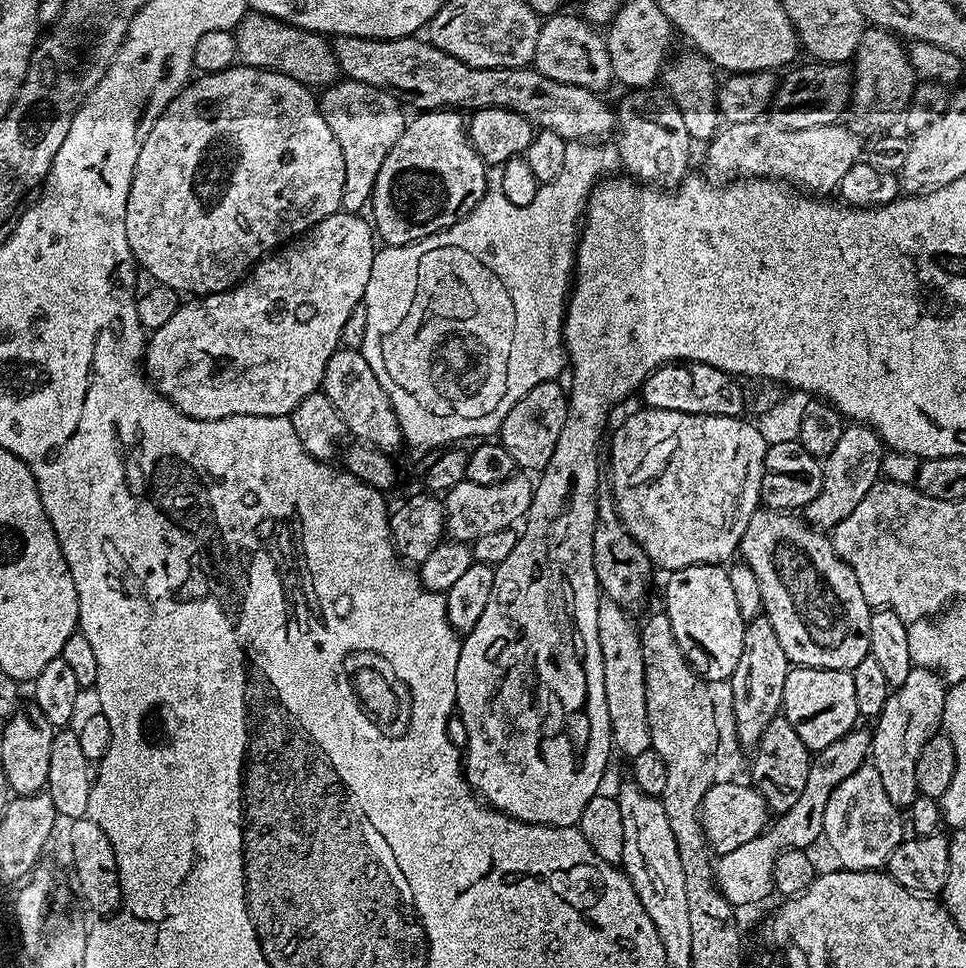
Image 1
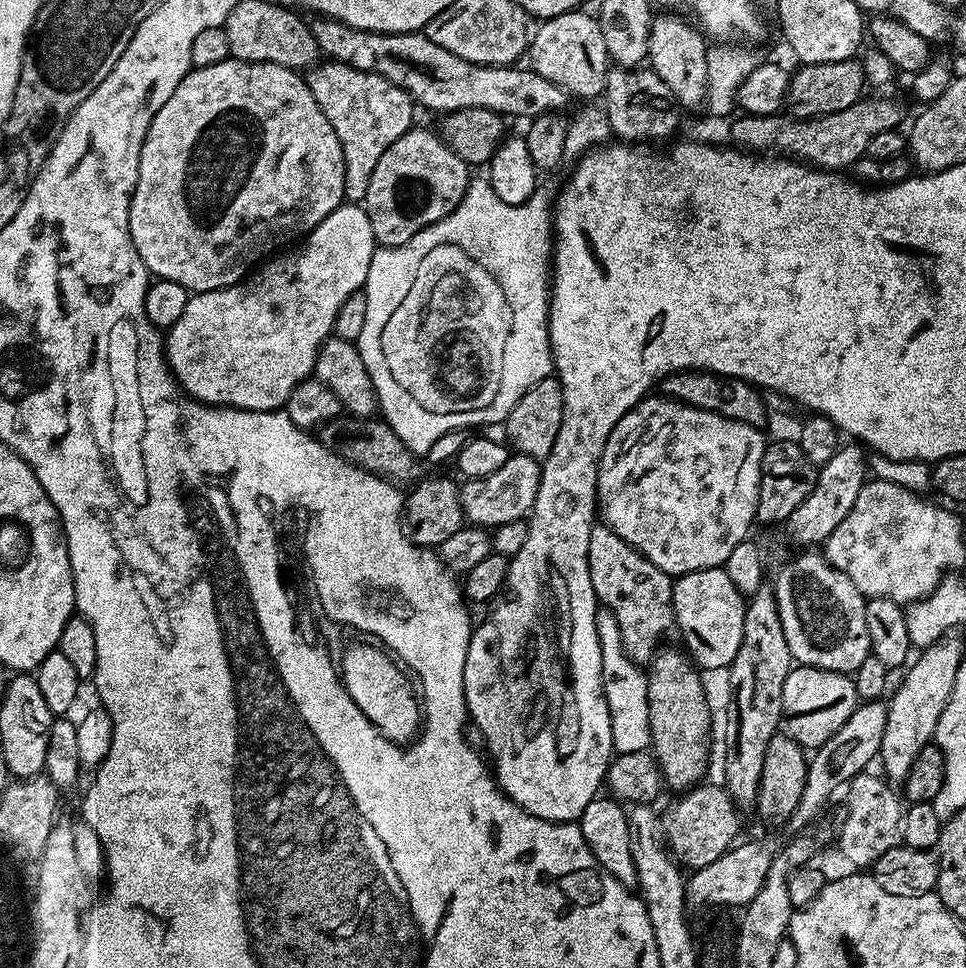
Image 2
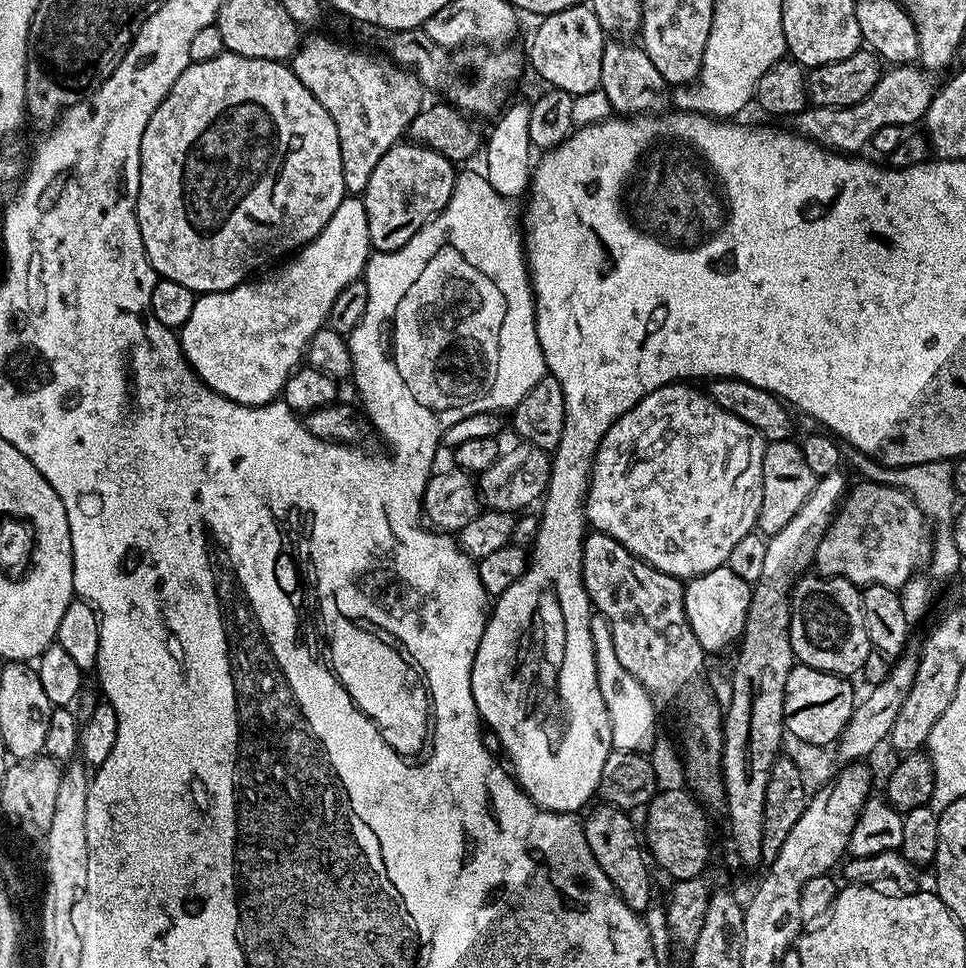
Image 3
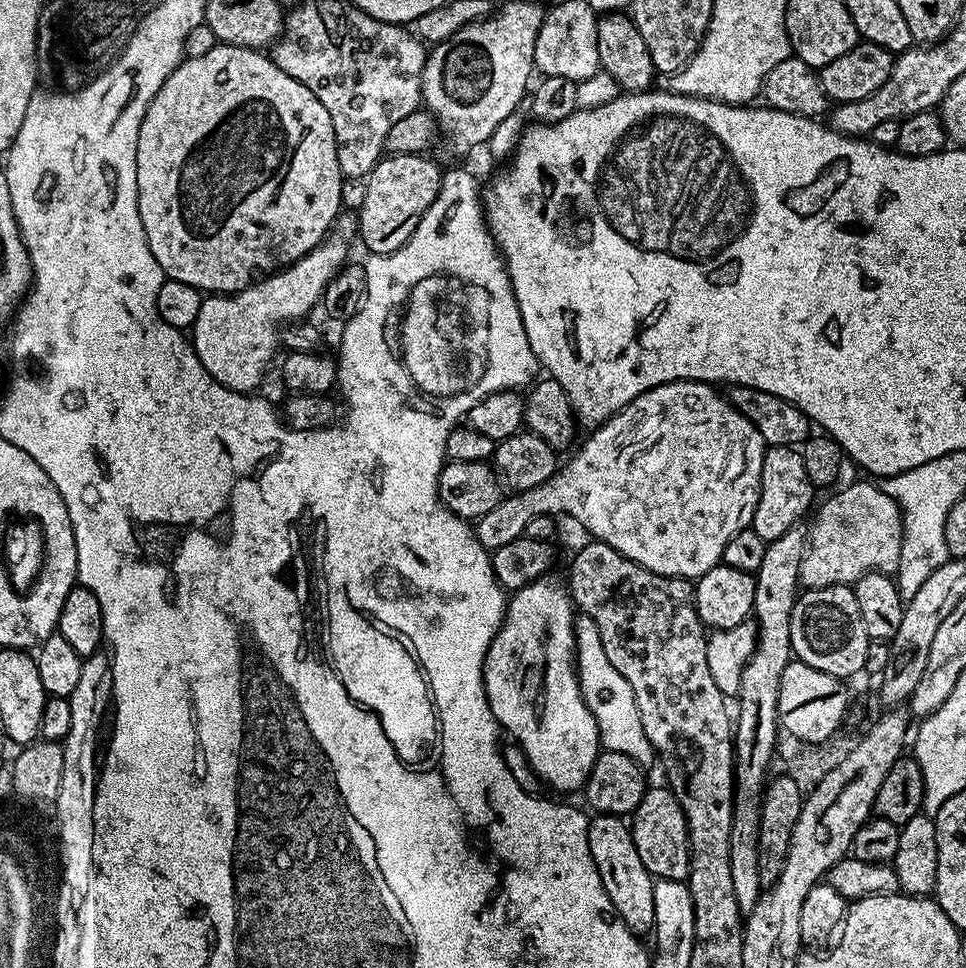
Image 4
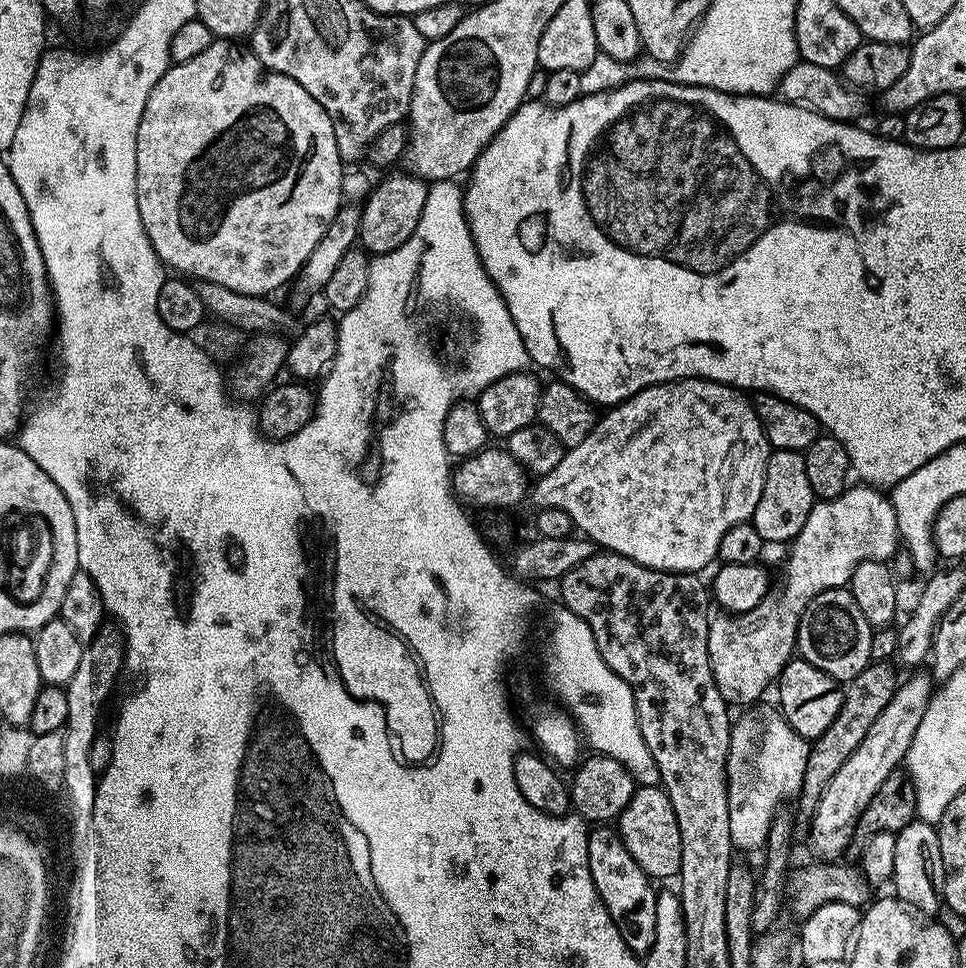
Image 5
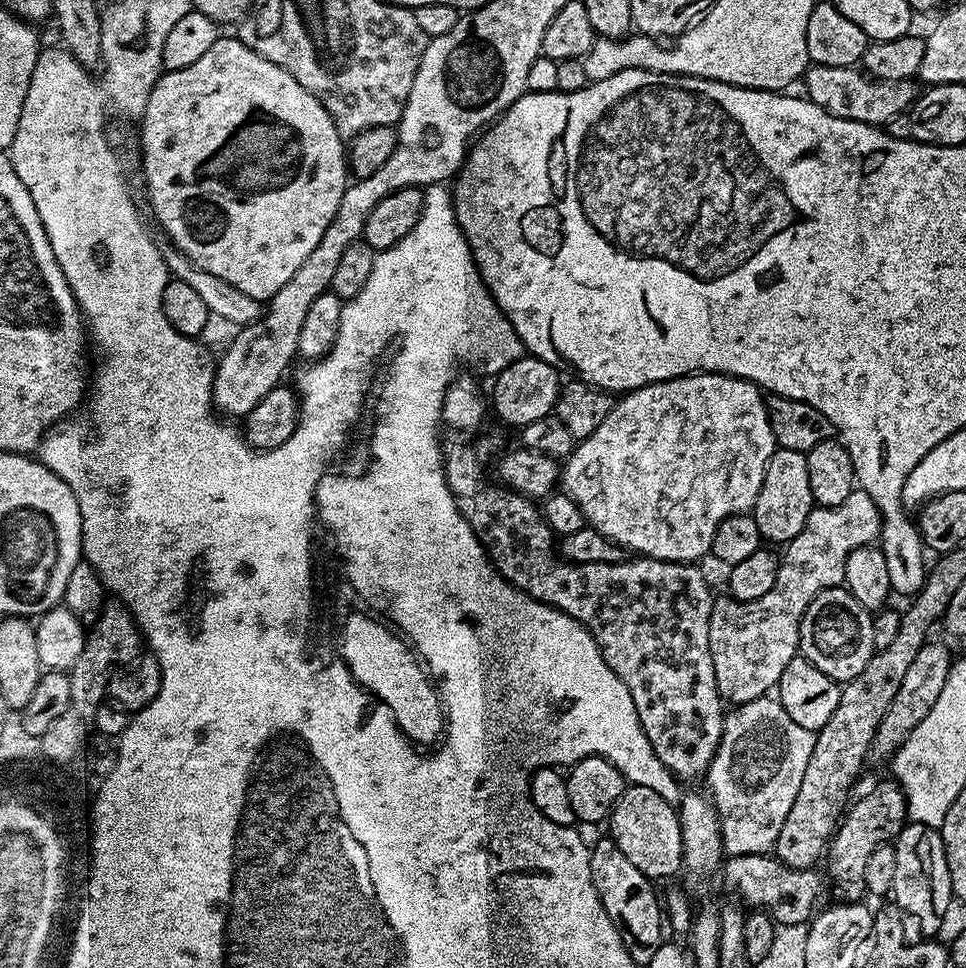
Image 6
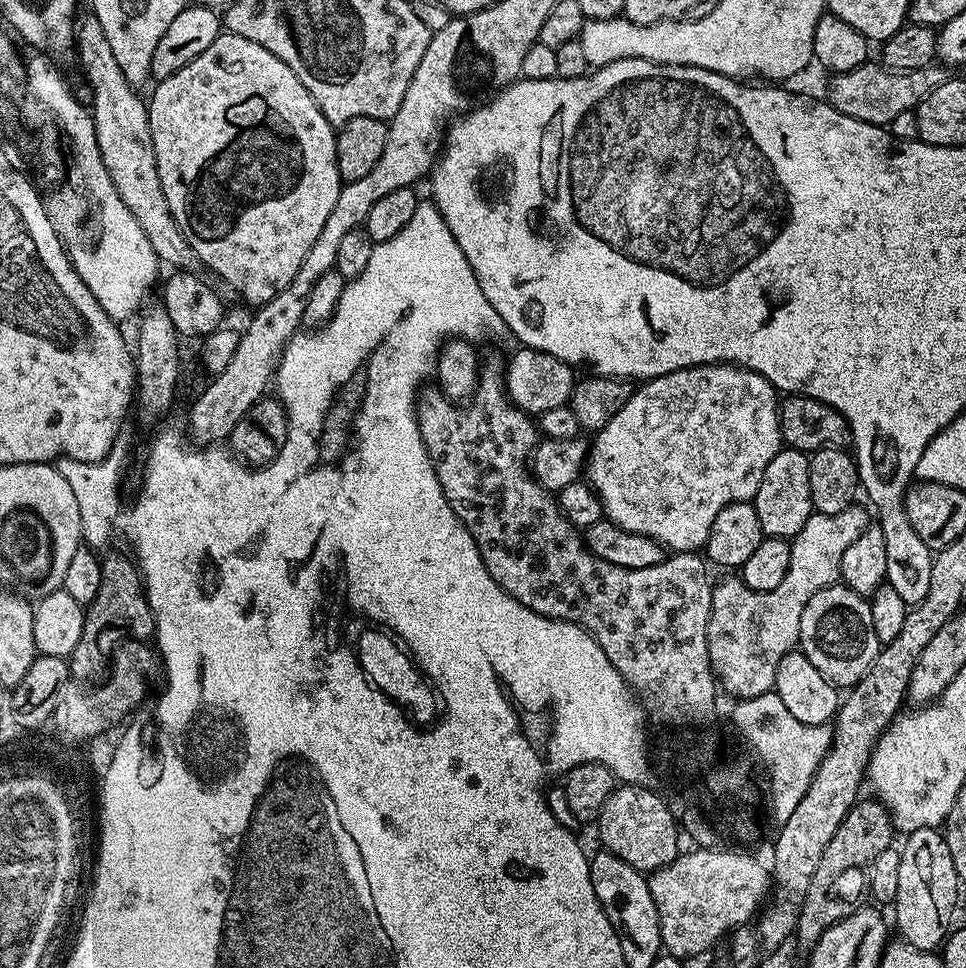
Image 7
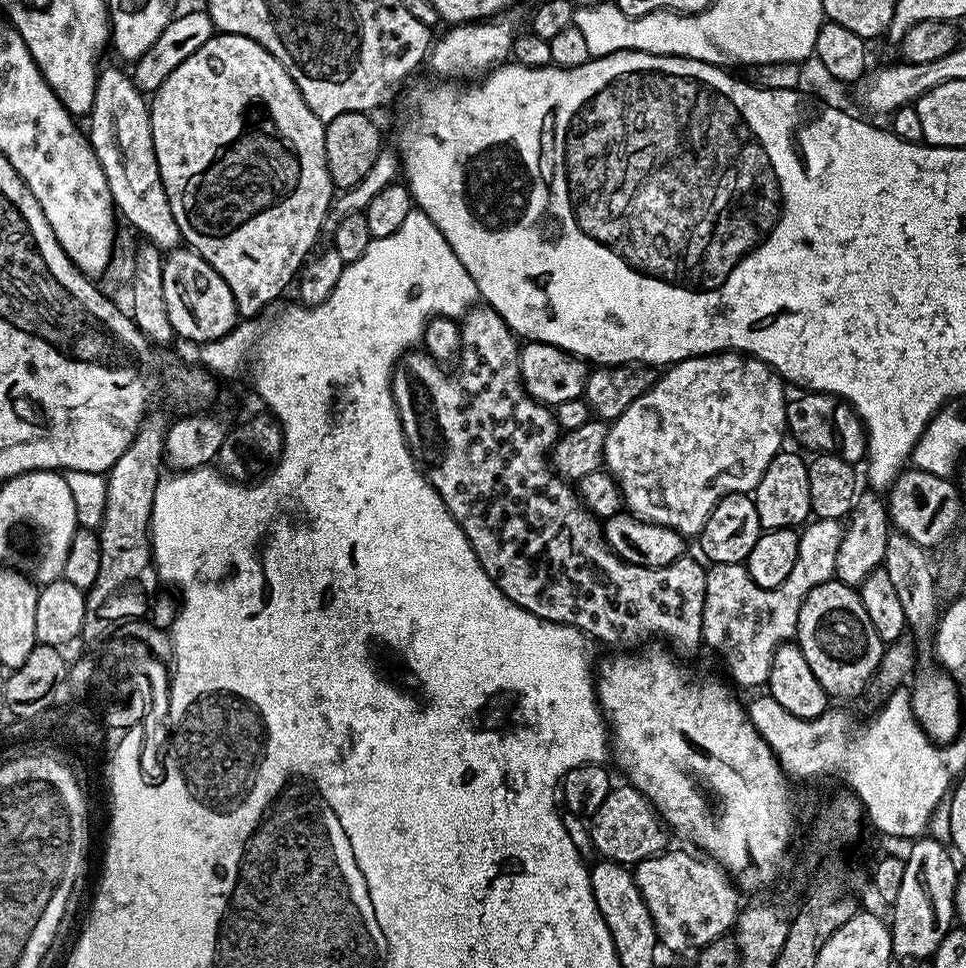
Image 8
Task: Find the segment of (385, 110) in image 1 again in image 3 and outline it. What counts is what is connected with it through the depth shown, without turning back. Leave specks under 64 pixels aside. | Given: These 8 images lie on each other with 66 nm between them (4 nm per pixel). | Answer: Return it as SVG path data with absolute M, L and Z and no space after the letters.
M320 40L316 44L316 57L312 64L295 65L296 76L322 102L326 114L334 118L334 126L338 130L338 142L342 150L342 174L344 186L349 193L363 194L368 185L374 166L401 139L400 136L411 127L412 120L420 112L425 103L426 89L413 72L392 63L391 59L379 60L376 56L367 56L356 48L347 48L344 44L335 44L332 40Z

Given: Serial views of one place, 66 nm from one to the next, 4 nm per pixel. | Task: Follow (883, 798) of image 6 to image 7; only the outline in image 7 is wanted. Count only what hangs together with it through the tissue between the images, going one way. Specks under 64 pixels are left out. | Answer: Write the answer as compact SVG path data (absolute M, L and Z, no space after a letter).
M875 798L857 799L857 802L842 818L842 826L834 830L826 850L822 850L822 859L810 878L801 912L797 916L794 940L810 950L831 924L837 924L842 918L854 914L866 900L868 892L868 871L882 850L893 847L894 829L892 815Z

